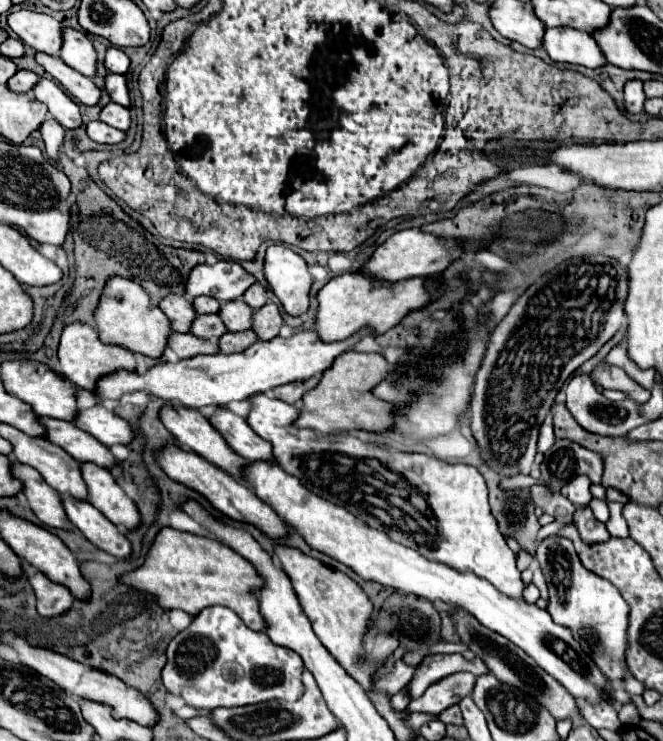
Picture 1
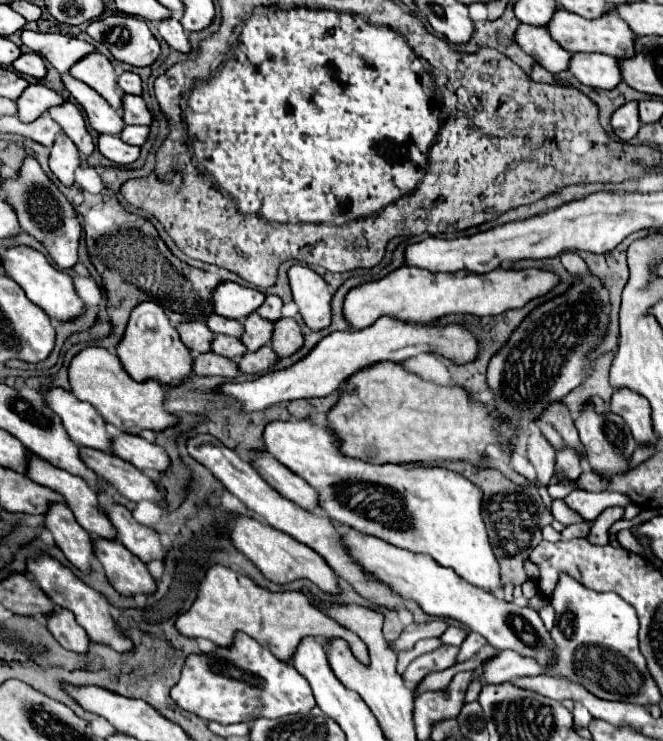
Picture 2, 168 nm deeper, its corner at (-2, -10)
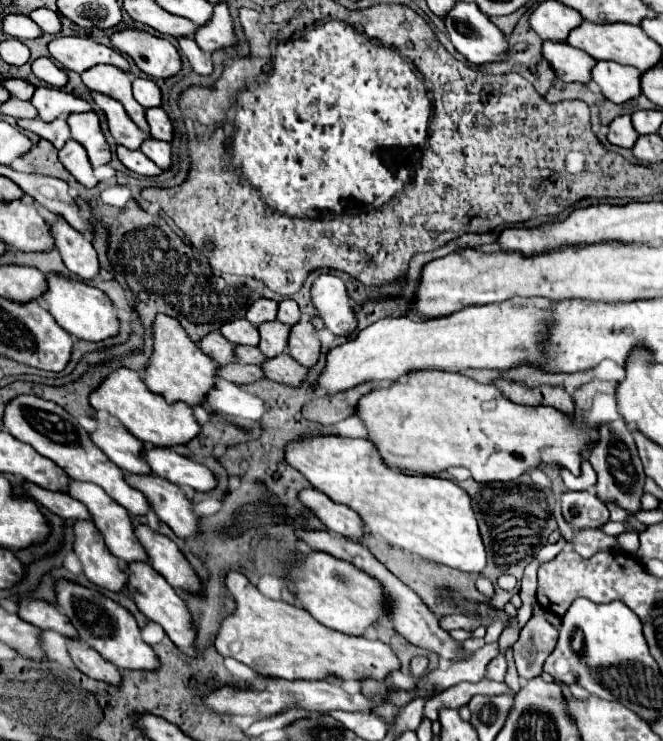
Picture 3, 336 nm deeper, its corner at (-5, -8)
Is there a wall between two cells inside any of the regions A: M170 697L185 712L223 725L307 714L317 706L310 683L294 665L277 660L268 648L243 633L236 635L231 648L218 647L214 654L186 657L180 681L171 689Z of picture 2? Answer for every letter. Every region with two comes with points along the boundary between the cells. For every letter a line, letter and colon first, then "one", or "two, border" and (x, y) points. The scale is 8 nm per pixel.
A: one

